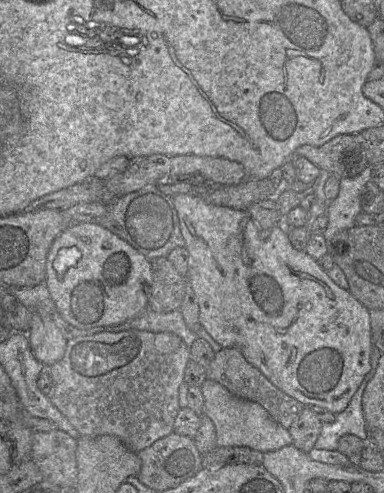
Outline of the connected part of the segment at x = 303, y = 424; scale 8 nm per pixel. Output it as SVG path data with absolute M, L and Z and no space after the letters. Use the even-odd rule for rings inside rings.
M304 407L298 418L288 428L292 438L291 445L308 453L314 448L321 433L322 424L310 407Z

